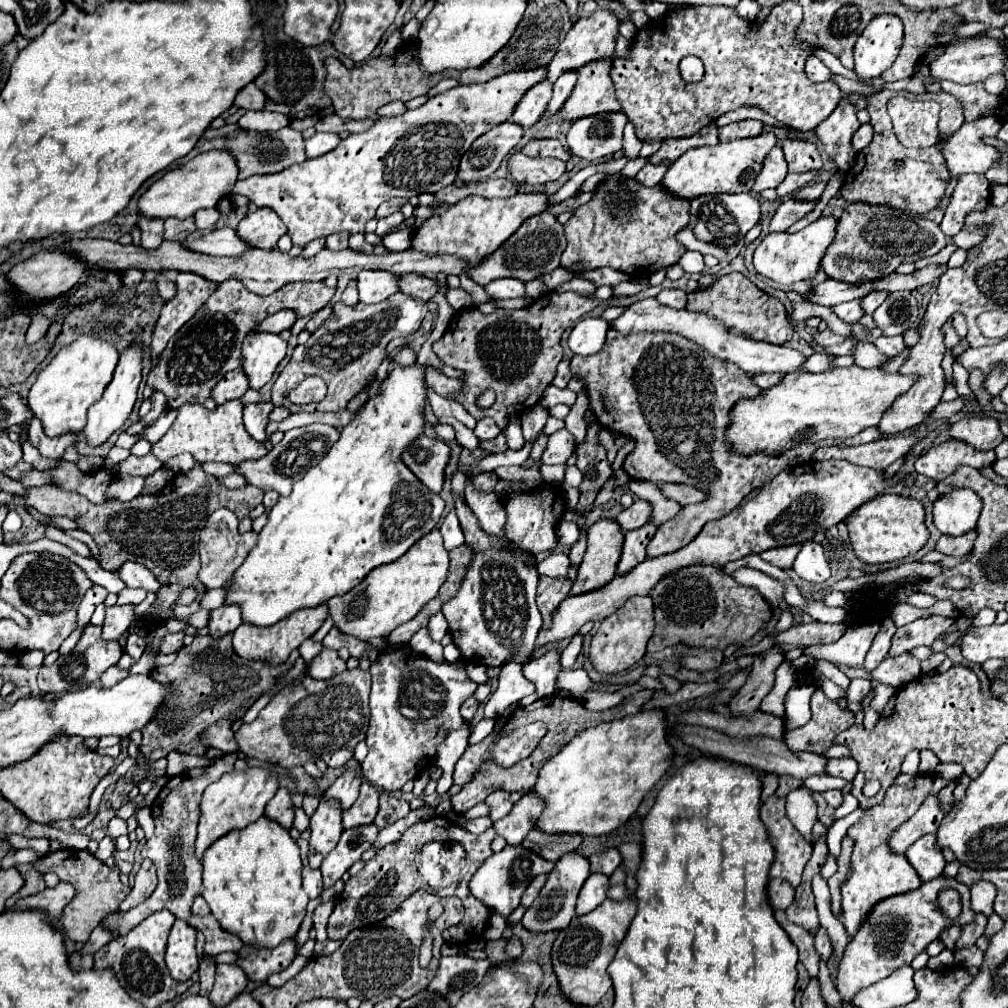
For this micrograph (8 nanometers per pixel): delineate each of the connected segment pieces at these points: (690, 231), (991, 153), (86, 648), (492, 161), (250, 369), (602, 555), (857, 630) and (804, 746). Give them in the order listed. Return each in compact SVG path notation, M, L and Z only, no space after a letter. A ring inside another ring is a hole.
M742 192L742 194L708 194L708 196L700 196L692 200L690 206L690 222L678 230L676 240L686 248L686 250L696 250L700 254L712 254L722 262L730 262L738 256L738 252L744 246L744 236L746 232L760 220L760 204L754 196ZM696 220L702 220L706 224L706 228L710 230L710 234L714 236L712 242L700 242L694 236L694 226Z
M984 116L972 122L964 122L962 128L944 146L944 159L952 176L966 172L984 174L998 158L994 146L982 144L980 136L998 134L1002 122L996 116Z
M88 624L84 628L84 634L80 638L80 642L76 644L74 652L62 656L62 660L56 660L52 666L40 668L38 672L38 686L42 690L42 694L52 692L52 694L64 694L64 692L72 692L72 690L82 690L84 686L90 686L92 682L96 682L102 672L106 672L110 666L114 666L122 656L122 648L118 640L104 640L102 638L102 626L94 626Z
M504 122L476 138L470 150L460 160L458 178L464 182L488 180L500 168L510 150L520 142L522 134L522 126L516 126L514 122Z
M250 332L246 334L244 342L242 342L242 370L250 380L250 388L258 390L262 388L274 374L276 366L280 364L280 360L284 360L286 356L286 342L272 332Z
M602 518L596 524L592 524L588 528L588 548L586 548L584 560L578 568L578 576L572 584L570 594L584 594L586 590L596 590L596 588L608 584L616 574L616 566L618 566L618 560L622 554L622 544L624 544L624 534L622 534L620 524L614 522L614 518Z
M868 622L868 626L854 626L854 628L848 628L840 640L832 644L808 646L804 654L812 658L822 658L834 664L844 664L850 668L860 668L864 664L864 658L878 630L880 630L880 624L874 624L874 622Z
M822 688L814 690L812 700L810 700L810 710L812 710L812 718L808 720L808 724L786 730L786 744L788 744L788 748L792 752L804 752L804 750L808 750L808 752L824 754L834 744L834 738L854 724L854 712L840 710L834 700L826 698L826 694L822 692Z

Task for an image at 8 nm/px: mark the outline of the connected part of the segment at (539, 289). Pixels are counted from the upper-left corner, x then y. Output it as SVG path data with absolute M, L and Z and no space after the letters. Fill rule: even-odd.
M539 279L525 282L525 295L534 298L533 300L537 300L537 298L540 298L540 296L548 292L548 288Z

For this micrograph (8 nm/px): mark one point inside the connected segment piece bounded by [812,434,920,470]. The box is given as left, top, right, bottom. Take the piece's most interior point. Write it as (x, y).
(879, 454)

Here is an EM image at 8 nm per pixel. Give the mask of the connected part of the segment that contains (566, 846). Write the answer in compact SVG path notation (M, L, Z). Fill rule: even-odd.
M534 828L524 838L522 846L534 850L542 858L556 862L562 854L576 850L582 844L582 834L550 834L540 828Z

